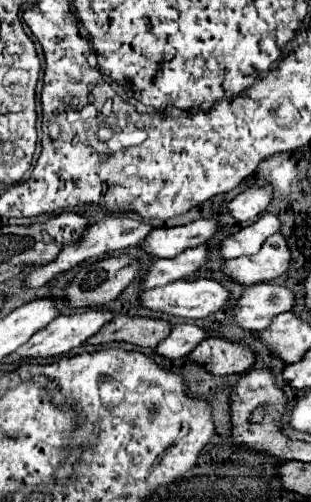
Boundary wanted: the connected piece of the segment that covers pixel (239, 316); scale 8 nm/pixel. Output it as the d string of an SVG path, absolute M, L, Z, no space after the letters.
M258 283L244 289L242 297L232 307L234 327L246 331L258 331L270 325L270 317L290 311L294 305L294 293L286 287L272 283Z

